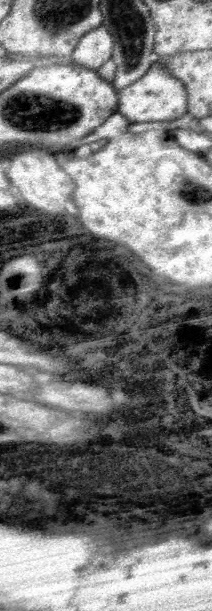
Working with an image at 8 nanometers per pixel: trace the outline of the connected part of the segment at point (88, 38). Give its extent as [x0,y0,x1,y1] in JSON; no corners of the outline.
[68,25,112,70]

